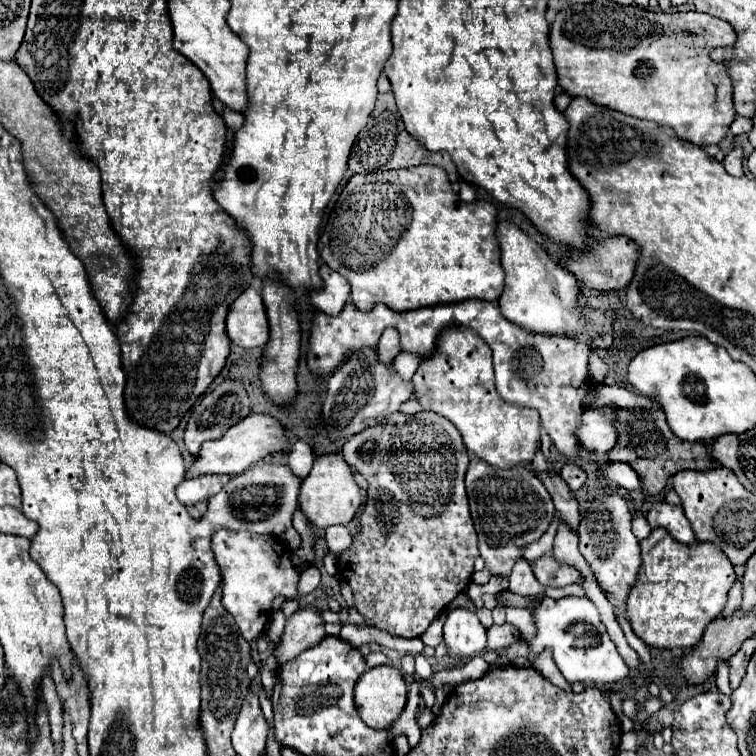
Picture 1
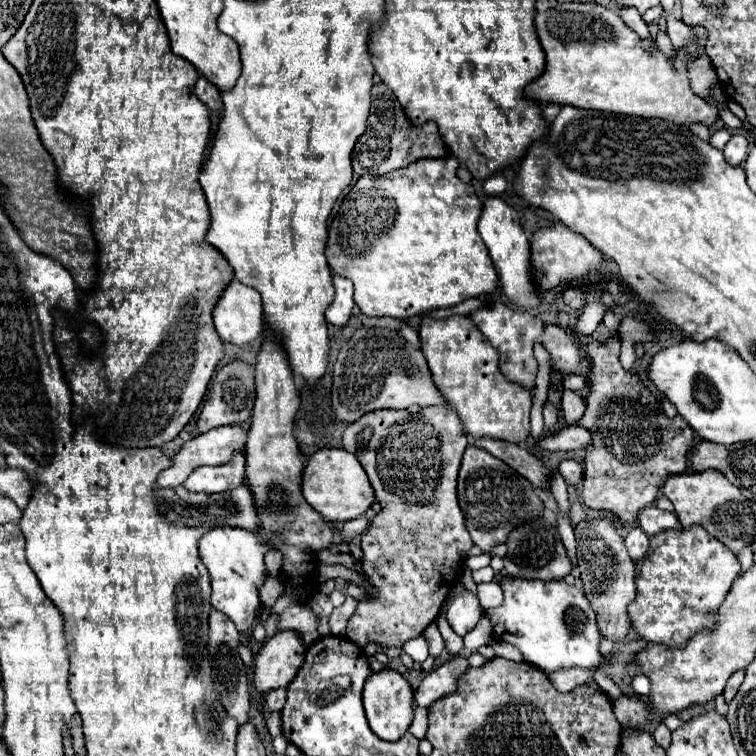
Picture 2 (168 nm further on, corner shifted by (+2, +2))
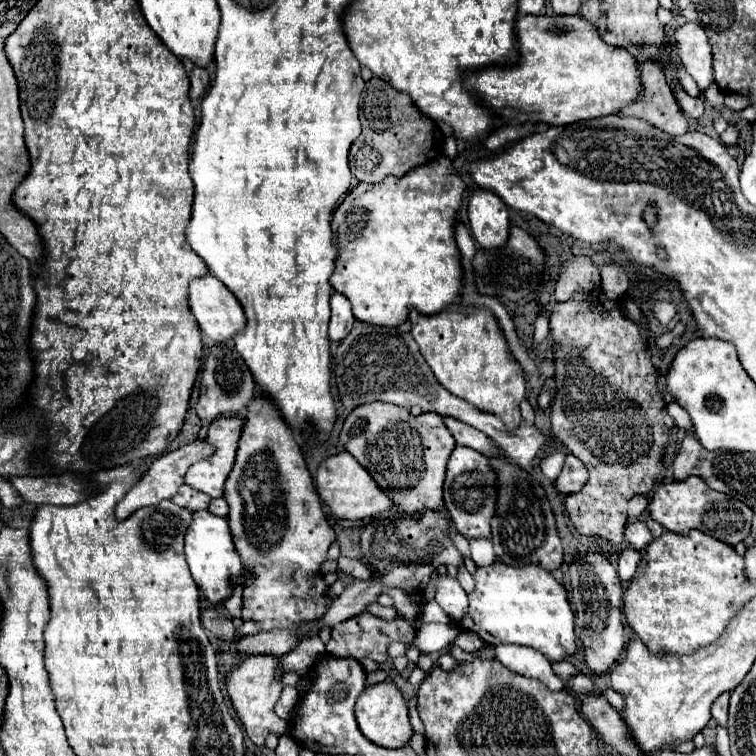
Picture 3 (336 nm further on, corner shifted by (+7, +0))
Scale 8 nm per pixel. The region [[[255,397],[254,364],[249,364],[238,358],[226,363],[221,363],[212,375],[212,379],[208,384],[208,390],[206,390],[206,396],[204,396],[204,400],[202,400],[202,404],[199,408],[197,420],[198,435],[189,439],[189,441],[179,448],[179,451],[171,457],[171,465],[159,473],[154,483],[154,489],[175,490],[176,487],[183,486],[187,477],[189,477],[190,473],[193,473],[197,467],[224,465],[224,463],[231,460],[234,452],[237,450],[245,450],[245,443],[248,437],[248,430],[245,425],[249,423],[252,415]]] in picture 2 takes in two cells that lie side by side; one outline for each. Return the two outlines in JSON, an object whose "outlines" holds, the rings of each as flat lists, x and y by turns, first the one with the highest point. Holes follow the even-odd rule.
{"outlines":[[[232,359,221,363,208,384,206,396,199,408,197,428,198,434,227,425,247,425,255,403,255,368,242,359]],[[227,425,216,427,206,433,200,433,189,439,179,451,171,457,171,465,161,471,154,483,154,489,173,489,183,486,190,473,193,473,197,467,218,466,229,462,234,452,245,450,245,443,248,437,247,427,240,425]]]}

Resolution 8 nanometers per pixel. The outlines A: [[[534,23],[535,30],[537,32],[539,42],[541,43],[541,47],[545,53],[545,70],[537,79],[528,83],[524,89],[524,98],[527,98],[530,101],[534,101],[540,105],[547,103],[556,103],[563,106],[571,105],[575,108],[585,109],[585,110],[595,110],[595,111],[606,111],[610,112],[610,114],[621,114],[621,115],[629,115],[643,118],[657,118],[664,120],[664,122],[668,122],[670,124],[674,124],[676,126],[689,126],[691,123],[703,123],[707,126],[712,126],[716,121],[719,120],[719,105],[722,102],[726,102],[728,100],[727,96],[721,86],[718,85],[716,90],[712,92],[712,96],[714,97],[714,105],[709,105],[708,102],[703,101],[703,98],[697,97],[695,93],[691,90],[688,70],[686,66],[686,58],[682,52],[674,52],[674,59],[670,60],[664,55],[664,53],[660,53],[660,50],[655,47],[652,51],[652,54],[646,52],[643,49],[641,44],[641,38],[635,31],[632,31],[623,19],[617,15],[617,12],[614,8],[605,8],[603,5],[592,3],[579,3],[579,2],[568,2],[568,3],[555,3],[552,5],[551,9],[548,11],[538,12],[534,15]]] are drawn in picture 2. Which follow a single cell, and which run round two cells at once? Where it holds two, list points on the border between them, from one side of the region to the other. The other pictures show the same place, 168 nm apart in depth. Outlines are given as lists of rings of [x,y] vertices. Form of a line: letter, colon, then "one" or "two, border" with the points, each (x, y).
A: one

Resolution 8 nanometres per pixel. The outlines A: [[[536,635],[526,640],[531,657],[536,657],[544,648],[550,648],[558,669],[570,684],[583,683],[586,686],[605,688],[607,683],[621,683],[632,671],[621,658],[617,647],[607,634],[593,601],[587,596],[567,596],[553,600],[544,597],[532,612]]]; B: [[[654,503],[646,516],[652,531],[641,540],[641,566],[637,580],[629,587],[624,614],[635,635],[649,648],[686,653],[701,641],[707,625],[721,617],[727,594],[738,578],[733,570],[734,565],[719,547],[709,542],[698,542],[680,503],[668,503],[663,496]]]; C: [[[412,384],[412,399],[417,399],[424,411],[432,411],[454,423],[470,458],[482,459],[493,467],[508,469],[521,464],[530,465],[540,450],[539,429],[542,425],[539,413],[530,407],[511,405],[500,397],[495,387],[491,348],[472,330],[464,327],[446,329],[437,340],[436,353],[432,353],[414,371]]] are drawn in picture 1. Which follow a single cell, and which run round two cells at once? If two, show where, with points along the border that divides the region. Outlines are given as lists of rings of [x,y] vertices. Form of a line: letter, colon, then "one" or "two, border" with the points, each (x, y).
A: one
B: two, border (652, 529), (656, 526), (662, 526), (674, 538), (684, 544), (694, 544), (697, 542)
C: one

